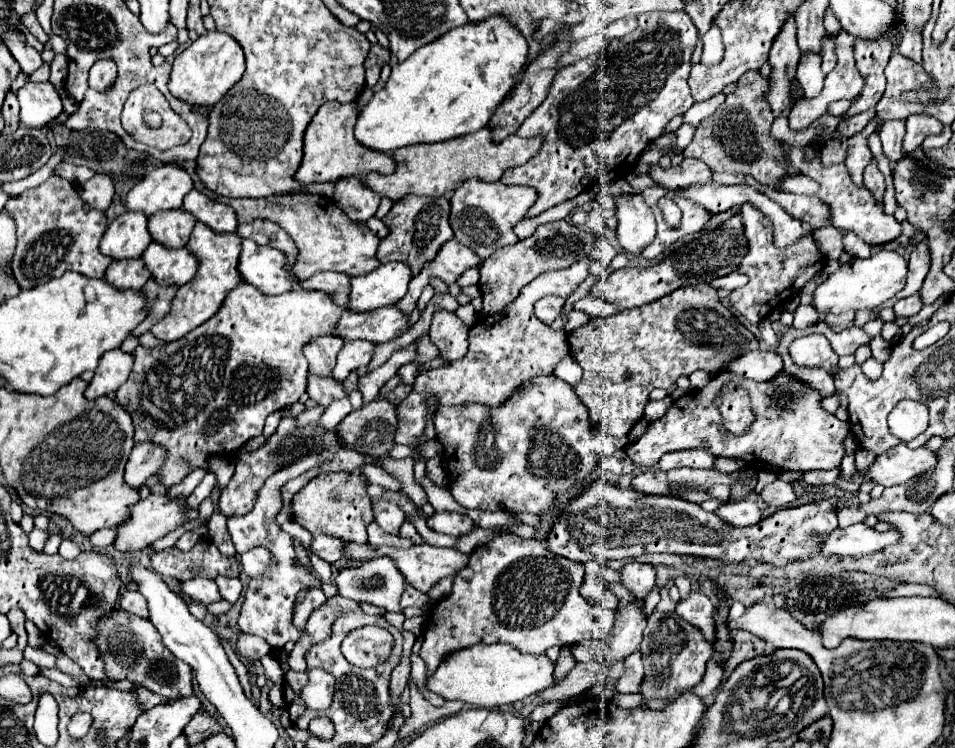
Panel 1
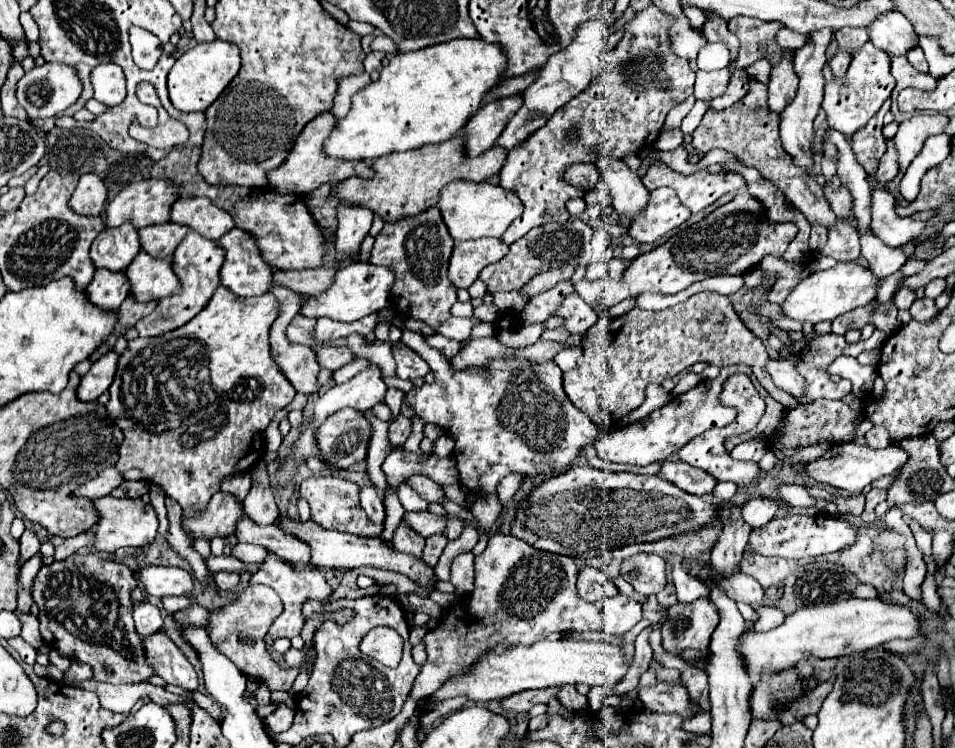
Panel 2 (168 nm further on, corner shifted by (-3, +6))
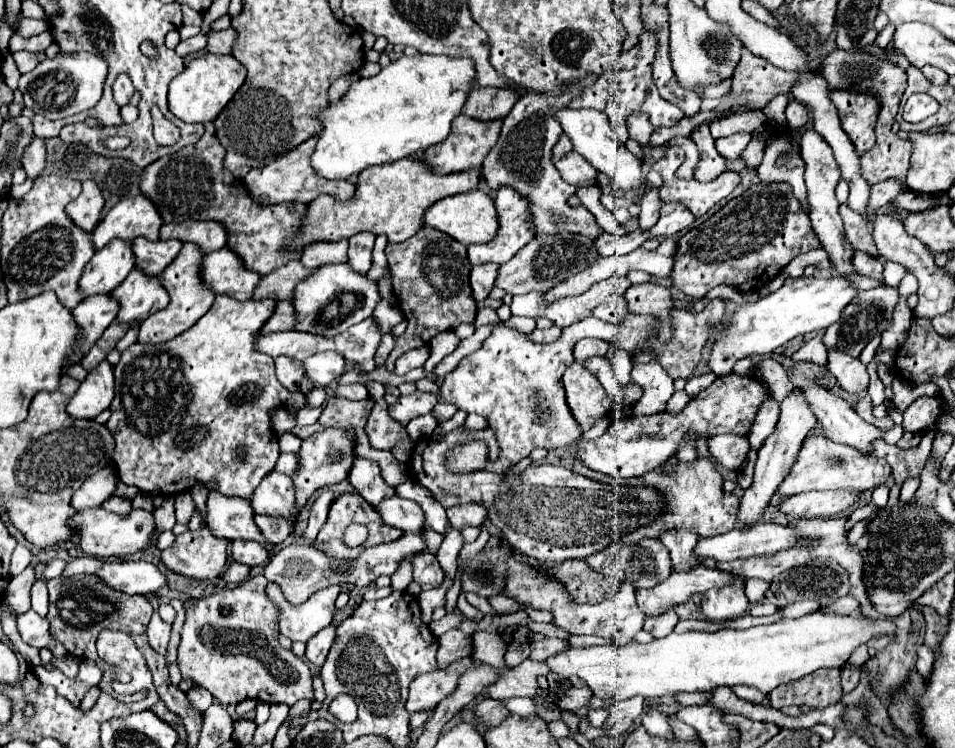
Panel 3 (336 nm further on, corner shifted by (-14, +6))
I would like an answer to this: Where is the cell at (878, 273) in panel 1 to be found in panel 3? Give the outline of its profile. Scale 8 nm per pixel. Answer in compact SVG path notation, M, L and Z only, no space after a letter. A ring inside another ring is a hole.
M842 274L832 276L812 276L812 278L796 278L788 280L776 292L762 296L756 304L746 304L736 310L726 330L722 330L716 338L712 356L710 356L710 370L716 376L726 376L732 372L736 360L746 356L766 356L772 350L784 346L798 334L810 334L816 330L826 330L838 318L842 318L842 310L858 296L858 288Z

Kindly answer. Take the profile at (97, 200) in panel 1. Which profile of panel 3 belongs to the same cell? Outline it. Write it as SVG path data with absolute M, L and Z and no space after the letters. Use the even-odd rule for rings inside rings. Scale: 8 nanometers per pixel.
M86 180L82 182L82 194L66 206L66 212L82 230L94 230L94 226L100 222L102 208L104 208L102 190L94 180Z

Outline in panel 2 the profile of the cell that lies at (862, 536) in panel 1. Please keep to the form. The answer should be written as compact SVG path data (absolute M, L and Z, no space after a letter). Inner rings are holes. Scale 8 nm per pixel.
M815 514L815 516L785 516L773 518L763 528L755 528L749 536L749 548L761 556L781 556L781 558L807 558L829 552L839 552L855 542L857 528L837 520L833 516Z

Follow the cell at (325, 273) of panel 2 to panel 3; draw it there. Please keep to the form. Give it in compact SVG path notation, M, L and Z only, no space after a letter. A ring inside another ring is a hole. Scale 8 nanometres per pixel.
M302 262L284 264L272 274L262 276L260 284L254 290L254 300L264 300L264 298L290 300L290 294L294 294L294 286L302 278L308 278L310 274L314 274L314 270L320 270L320 268L306 268L302 266Z

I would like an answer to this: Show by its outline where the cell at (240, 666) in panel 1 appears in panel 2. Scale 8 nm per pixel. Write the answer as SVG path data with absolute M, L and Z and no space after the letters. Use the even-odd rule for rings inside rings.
M191 604L189 608L183 608L183 610L177 610L171 614L171 618L177 622L177 624L205 624L207 622L207 610L199 604Z

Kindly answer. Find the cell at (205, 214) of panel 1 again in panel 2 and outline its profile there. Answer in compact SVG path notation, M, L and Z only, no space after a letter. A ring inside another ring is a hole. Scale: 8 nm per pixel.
M205 198L173 202L169 222L187 226L207 240L219 240L227 230L233 228L231 216L225 210L219 210L215 204L207 202Z

